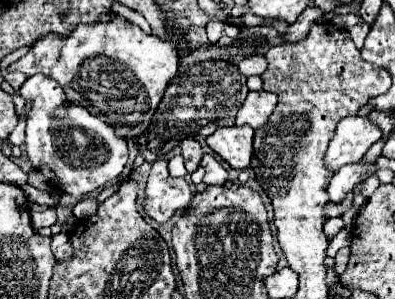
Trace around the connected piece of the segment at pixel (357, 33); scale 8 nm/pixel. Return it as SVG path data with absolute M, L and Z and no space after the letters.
M365 22L355 24L355 26L351 26L351 28L349 28L349 36L351 36L351 40L355 42L355 46L357 46L359 50L363 48L363 40L365 40L367 32L369 32L369 24L365 24Z

